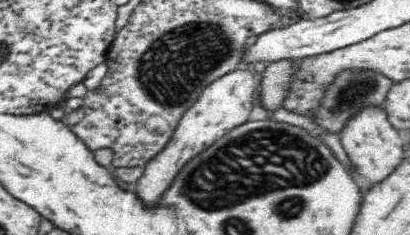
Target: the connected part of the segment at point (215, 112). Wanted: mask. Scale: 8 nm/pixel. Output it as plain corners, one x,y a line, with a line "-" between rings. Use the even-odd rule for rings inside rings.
239,67
237,70
226,73
202,88
196,103
187,108
179,119
171,139
167,145
151,157
143,167
143,173
135,184
131,185
137,198
145,208
156,208
163,194
171,187
173,180
178,176
184,165
205,151
215,141
227,135
234,127
247,122
249,113
253,109
257,75
252,69

